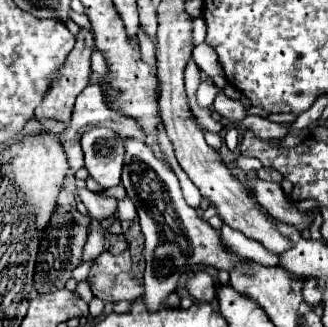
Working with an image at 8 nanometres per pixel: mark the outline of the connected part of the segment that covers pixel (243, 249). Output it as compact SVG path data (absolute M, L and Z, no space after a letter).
M223 225L221 237L231 253L245 257L245 259L253 259L255 263L261 263L263 267L277 267L277 255L271 255L269 251L265 251L265 247L261 247L257 241L247 239L239 231L233 231L231 227Z

